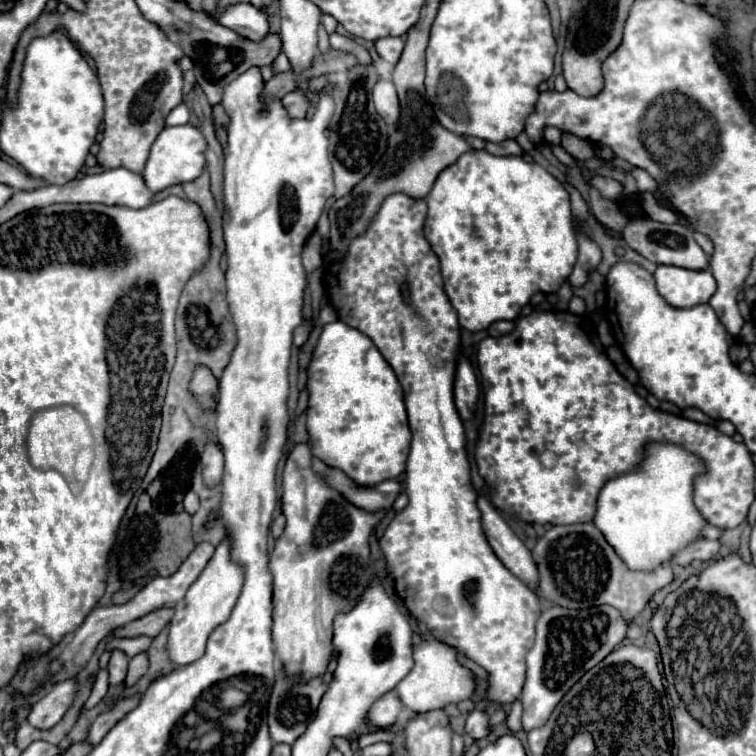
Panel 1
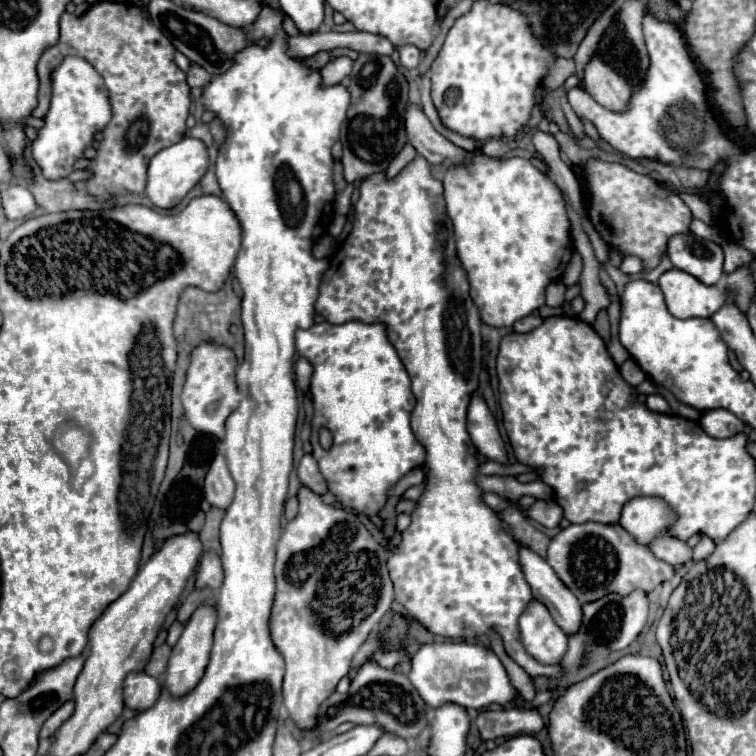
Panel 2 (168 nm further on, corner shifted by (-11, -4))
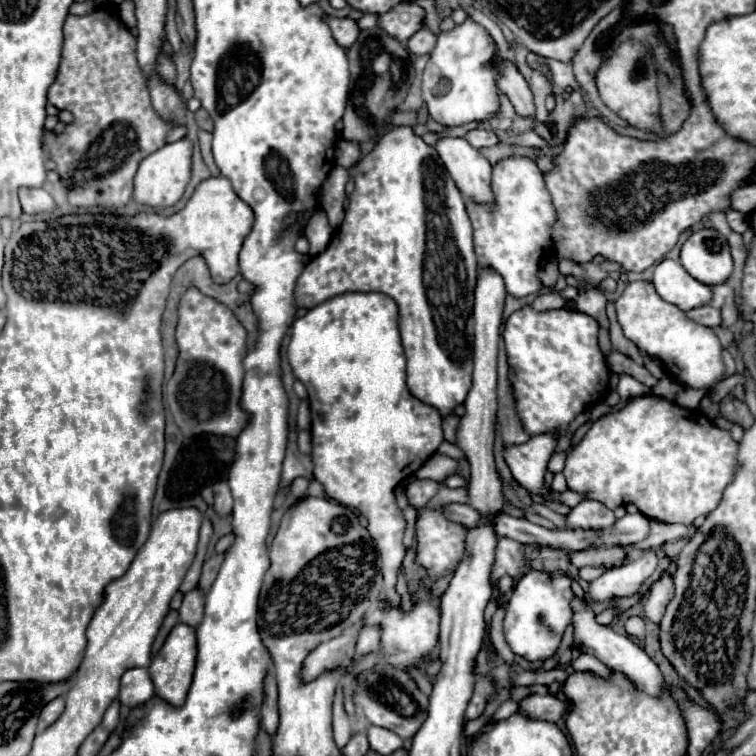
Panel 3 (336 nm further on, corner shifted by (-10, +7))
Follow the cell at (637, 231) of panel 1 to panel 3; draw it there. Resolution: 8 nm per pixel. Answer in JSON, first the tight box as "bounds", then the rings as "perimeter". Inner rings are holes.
{"bounds":[680,229,734,287],"perimeter":[[[716,229],[692,233],[682,245],[680,261],[694,279],[710,287],[728,281],[734,269],[728,241]]]}

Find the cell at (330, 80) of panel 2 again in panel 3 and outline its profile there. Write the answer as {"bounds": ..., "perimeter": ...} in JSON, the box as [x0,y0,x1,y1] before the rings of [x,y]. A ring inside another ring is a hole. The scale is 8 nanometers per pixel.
{"bounds":[328,17,360,49],"perimeter":[[[328,17],[328,19],[330,19],[330,29],[332,29],[332,33],[334,33],[334,39],[336,39],[342,47],[348,49],[348,47],[356,41],[356,37],[358,37],[358,33],[360,33],[358,23],[356,23],[354,19],[350,19],[350,17],[344,17],[344,19]]]}

